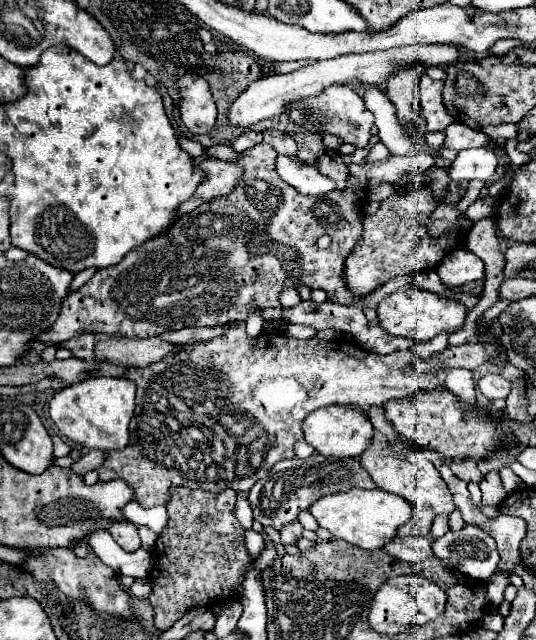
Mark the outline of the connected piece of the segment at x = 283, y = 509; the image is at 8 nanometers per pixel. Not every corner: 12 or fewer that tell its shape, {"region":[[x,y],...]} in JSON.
{"region":[[356,458],[276,462],[250,494],[282,528],[326,494],[378,488]]}

